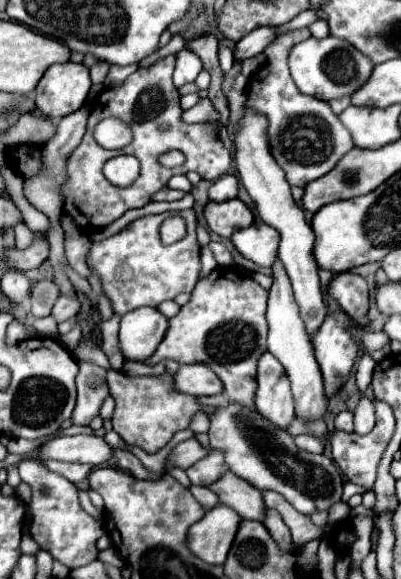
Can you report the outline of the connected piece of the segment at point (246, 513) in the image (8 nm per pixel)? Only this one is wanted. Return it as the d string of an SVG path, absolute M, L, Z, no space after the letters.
M227 471L219 477L219 481L211 483L209 489L217 493L219 503L229 505L235 509L243 519L257 519L263 521L265 515L265 503L259 489L255 489L245 479L239 479L235 473Z

